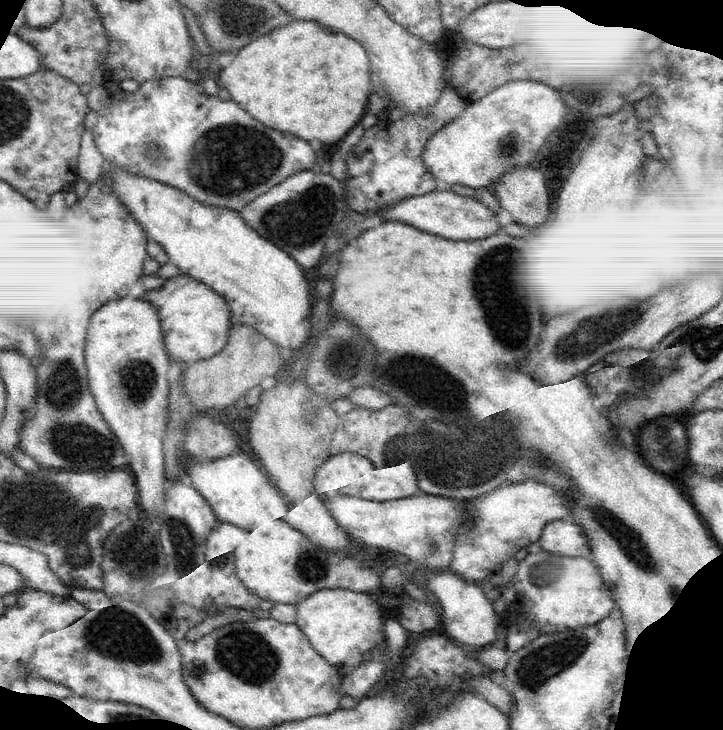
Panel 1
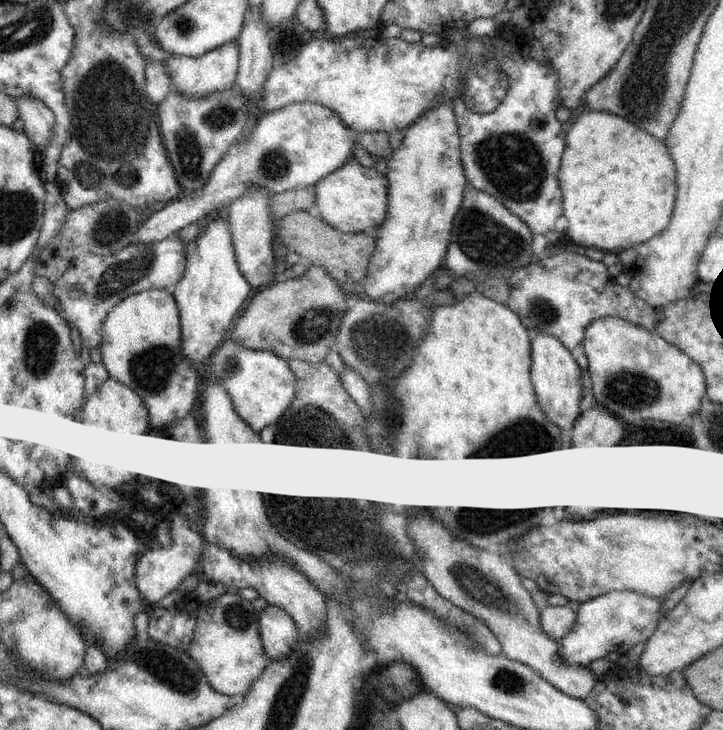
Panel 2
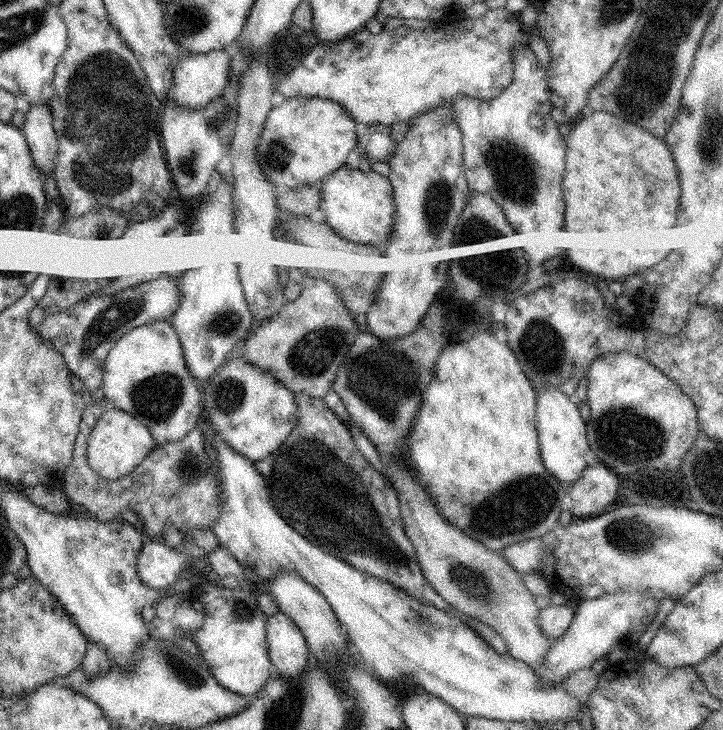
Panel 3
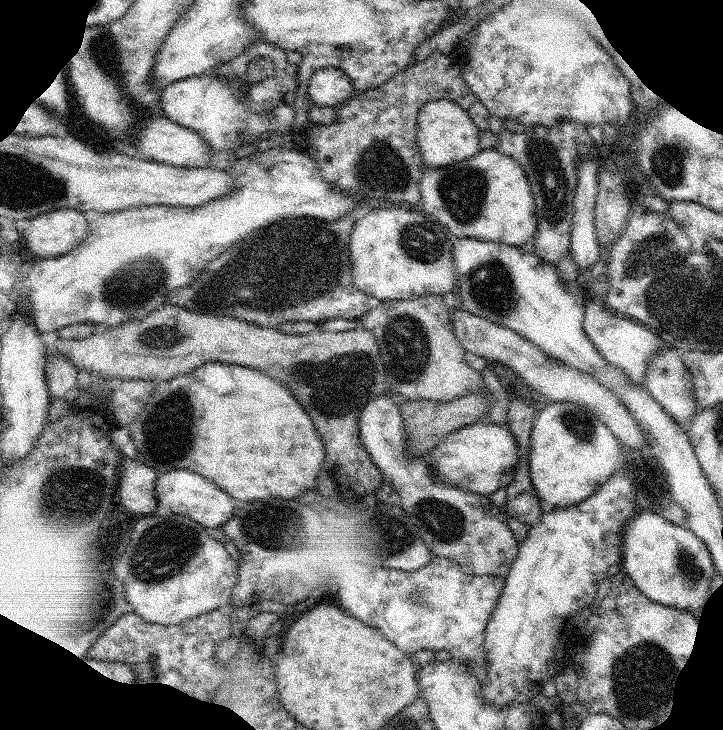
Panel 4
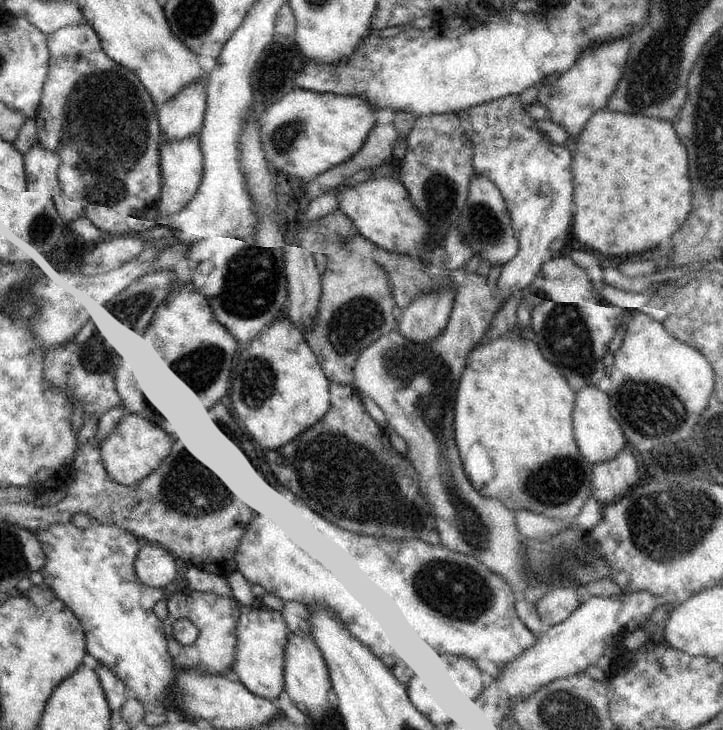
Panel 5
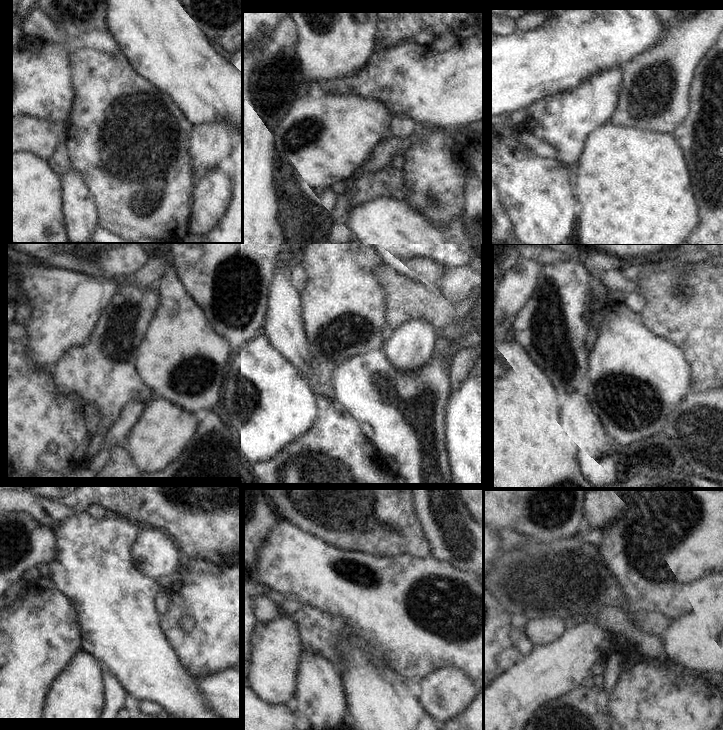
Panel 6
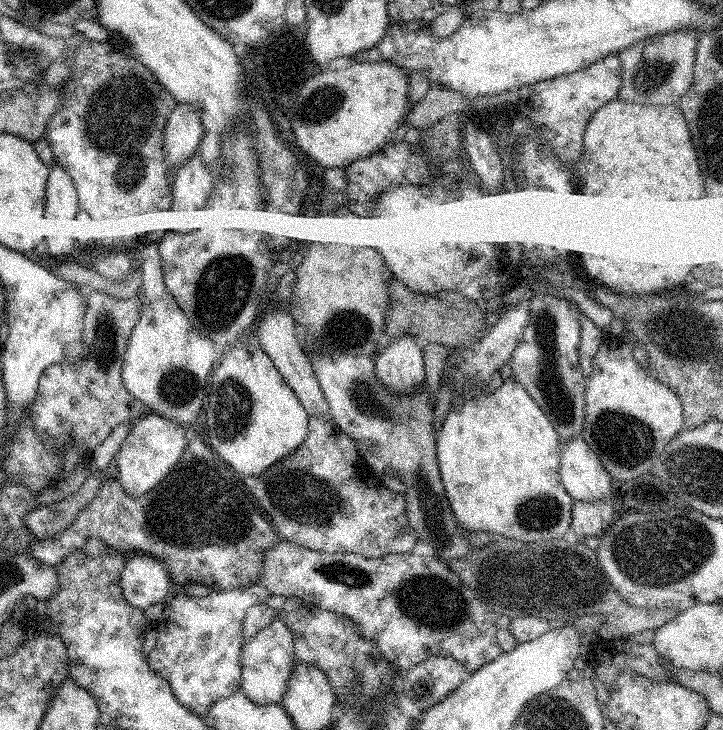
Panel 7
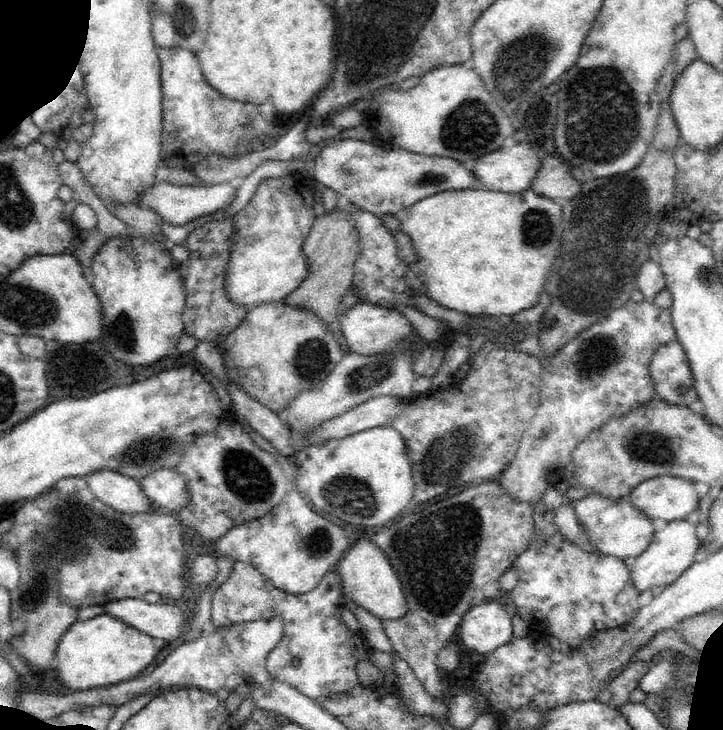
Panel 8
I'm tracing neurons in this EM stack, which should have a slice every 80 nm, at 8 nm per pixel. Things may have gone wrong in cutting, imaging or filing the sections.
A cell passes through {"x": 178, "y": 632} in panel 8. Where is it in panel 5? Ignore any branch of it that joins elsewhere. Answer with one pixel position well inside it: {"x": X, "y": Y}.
{"x": 40, "y": 166}

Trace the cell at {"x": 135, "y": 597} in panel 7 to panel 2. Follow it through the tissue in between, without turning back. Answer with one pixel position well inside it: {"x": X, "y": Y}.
{"x": 158, "y": 571}

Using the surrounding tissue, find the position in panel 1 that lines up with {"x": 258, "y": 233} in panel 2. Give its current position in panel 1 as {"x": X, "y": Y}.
{"x": 195, "y": 418}

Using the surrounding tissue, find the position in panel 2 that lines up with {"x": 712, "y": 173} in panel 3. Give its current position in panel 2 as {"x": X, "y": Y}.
{"x": 715, "y": 164}

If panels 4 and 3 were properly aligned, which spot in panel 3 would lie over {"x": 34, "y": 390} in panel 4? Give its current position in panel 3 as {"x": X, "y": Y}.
{"x": 575, "y": 636}

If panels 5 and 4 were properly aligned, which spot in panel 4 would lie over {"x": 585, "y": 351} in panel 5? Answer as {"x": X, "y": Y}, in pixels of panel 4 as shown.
{"x": 251, "y": 533}

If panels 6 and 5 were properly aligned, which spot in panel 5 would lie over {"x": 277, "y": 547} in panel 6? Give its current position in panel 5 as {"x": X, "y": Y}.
{"x": 269, "y": 544}

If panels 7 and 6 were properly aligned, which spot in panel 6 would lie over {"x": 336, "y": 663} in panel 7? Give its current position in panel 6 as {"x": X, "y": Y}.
{"x": 349, "y": 667}

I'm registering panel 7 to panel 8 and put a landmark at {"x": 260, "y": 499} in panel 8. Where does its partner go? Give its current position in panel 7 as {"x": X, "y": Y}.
{"x": 206, "y": 309}

